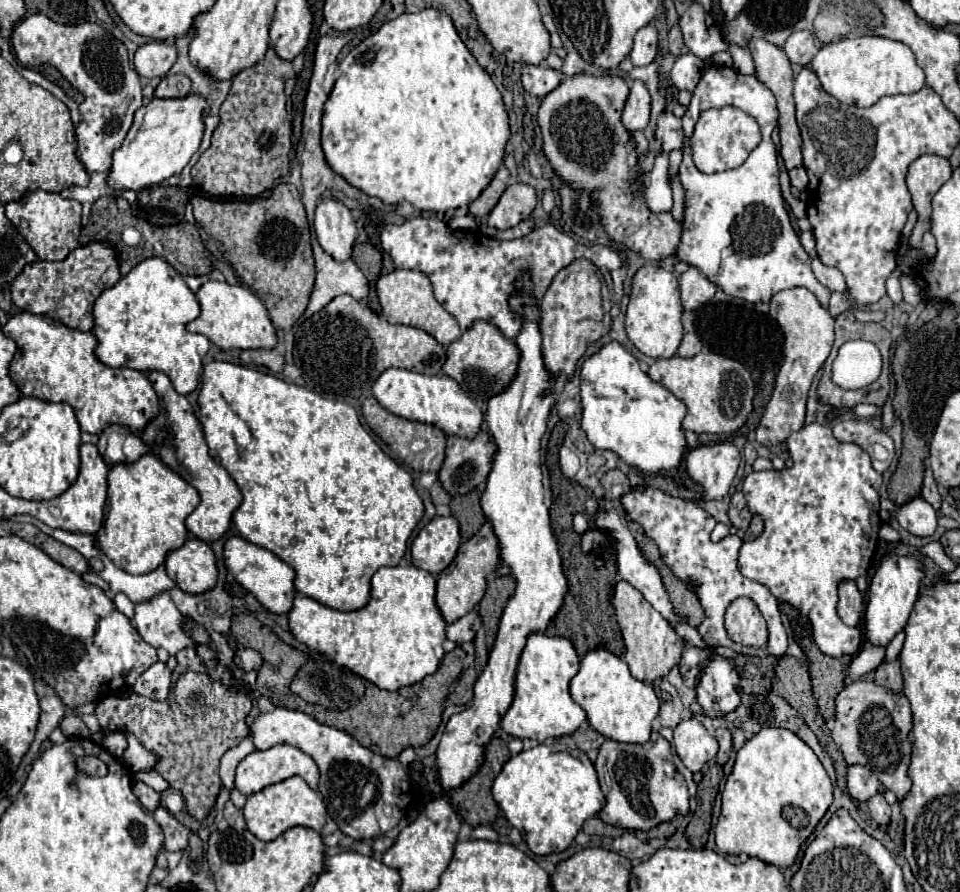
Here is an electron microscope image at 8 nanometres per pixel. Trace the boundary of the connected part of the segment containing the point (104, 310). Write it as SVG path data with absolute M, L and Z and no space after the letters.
M151 257L141 261L129 275L121 277L113 287L105 289L95 305L93 305L93 333L97 337L95 355L101 363L109 367L131 367L137 371L161 371L165 373L175 391L181 395L187 395L197 389L199 375L203 367L203 357L209 351L209 339L197 333L189 333L185 325L193 321L199 315L199 303L195 299L195 293L185 285L185 281L179 277L179 273L161 257Z

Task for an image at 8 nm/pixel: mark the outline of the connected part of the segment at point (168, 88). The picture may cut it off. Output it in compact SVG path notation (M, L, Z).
M167 75L155 87L155 97L159 99L177 99L191 93L191 81L185 75Z

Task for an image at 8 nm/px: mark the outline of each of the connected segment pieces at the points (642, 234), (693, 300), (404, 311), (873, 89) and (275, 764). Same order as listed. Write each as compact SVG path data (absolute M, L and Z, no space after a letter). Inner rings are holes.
M573 75L565 77L565 93L563 93L563 81L557 89L553 89L549 95L543 97L539 111L537 111L537 123L543 133L543 153L549 159L557 179L563 185L569 185L571 189L589 191L589 195L597 195L597 213L601 215L601 225L605 227L605 233L611 241L625 245L627 249L635 251L647 261L663 261L671 255L675 255L683 231L683 223L675 221L671 213L653 213L649 211L645 203L645 191L643 185L637 183L639 175L639 159L637 159L637 145L633 141L633 149L629 149L629 131L625 131L625 125L621 123L621 111L629 95L627 81L623 77L603 75ZM563 95L569 95L569 101L565 101L563 109Z
M689 267L679 277L679 289L681 289L681 305L685 311L705 305L715 295L715 285L697 267Z
M395 269L393 273L379 277L377 295L379 295L383 315L387 317L389 323L401 323L401 325L411 325L411 327L423 329L431 337L435 337L437 343L443 345L443 347L447 347L449 343L453 343L453 341L457 341L461 337L459 323L455 321L455 317L451 313L447 313L437 303L437 299L433 297L431 281L429 281L429 277L425 273Z
M865 35L857 39L839 39L827 43L811 59L811 69L817 73L825 91L847 105L871 107L881 97L899 93L917 93L925 85L925 73L917 65L913 51L887 37Z
M275 745L275 747L267 749L267 751L255 749L245 759L239 761L237 771L235 771L235 789L239 789L241 793L245 793L249 797L249 795L261 791L263 787L279 783L279 781L283 781L287 777L293 777L293 775L301 775L309 783L311 789L317 789L319 769L317 769L315 761L307 753L303 753L301 749L291 747L291 745Z

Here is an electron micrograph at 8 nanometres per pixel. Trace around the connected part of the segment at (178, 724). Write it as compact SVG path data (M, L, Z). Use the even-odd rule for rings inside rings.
M195 645L181 649L177 653L177 661L179 665L173 671L171 693L165 701L151 701L131 693L129 697L107 697L97 703L95 715L101 723L101 731L93 733L91 739L95 743L101 741L103 731L133 731L141 745L157 755L153 769L165 781L171 781L173 789L183 793L185 805L195 819L205 819L221 789L221 755L249 735L245 717L251 711L253 699L247 693L239 693L237 689L229 689L221 681L211 679Z

